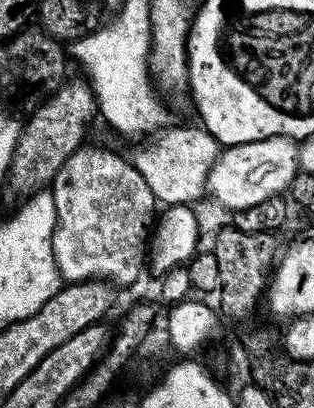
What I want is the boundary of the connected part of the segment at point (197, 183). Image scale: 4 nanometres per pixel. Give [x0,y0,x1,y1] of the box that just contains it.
[130,126,221,205]

